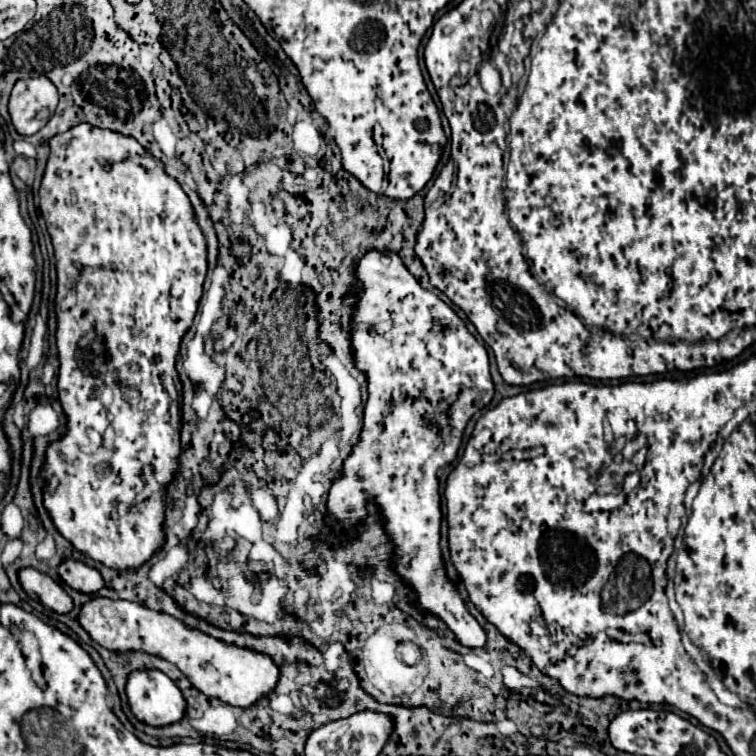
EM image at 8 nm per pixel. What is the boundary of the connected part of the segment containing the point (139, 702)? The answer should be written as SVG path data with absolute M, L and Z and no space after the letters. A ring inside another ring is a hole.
M135 670L131 676L127 676L125 684L125 694L127 694L127 704L135 718L139 722L145 722L149 726L165 726L181 720L185 714L185 698L181 690L175 686L171 678L167 678L159 670Z

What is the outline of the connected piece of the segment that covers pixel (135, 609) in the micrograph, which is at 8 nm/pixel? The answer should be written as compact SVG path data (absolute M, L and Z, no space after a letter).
M97 596L83 604L79 612L79 624L99 646L107 650L141 650L173 662L197 690L207 696L215 696L231 706L251 706L255 700L265 696L279 678L279 668L269 656L223 644L223 641L197 629L187 628L183 622L169 614L149 610L137 602Z

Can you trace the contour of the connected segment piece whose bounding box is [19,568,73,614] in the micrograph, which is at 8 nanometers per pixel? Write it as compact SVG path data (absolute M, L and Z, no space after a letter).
M21 568L19 582L27 592L27 596L39 600L43 606L51 608L57 614L67 614L73 608L73 602L63 590L63 586L35 568Z

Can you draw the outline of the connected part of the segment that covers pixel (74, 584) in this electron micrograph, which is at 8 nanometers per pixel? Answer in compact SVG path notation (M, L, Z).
M63 560L59 564L59 576L61 580L71 586L73 590L85 592L85 594L95 594L99 588L103 588L103 578L95 568L85 566L83 562L77 560Z

